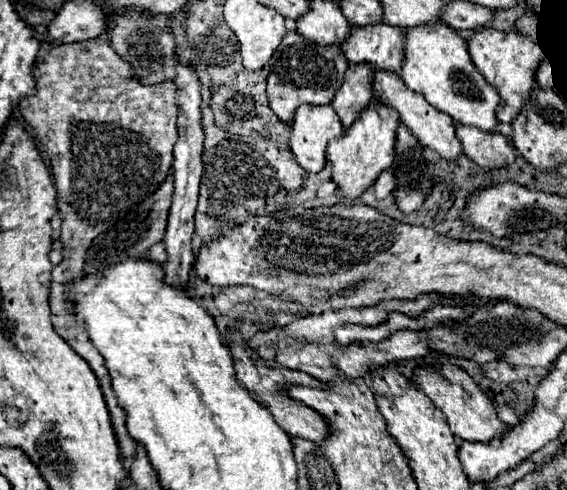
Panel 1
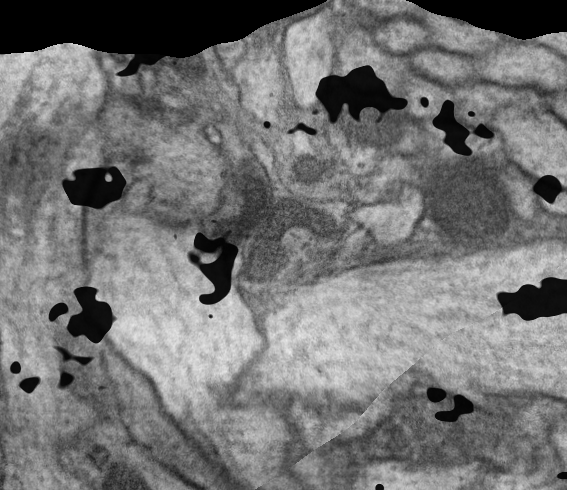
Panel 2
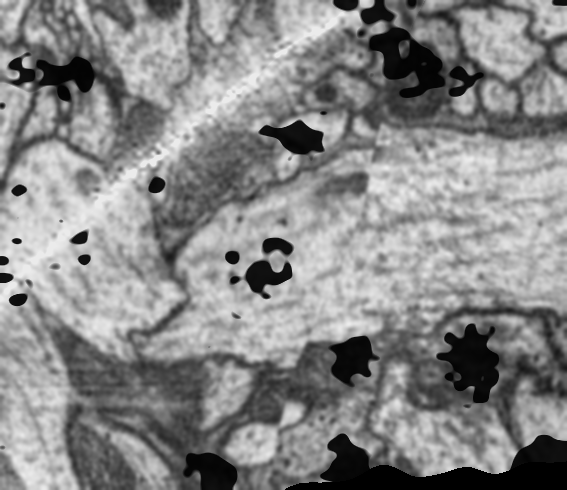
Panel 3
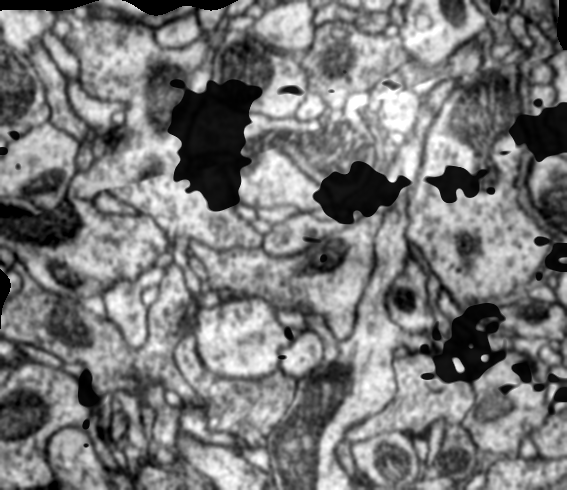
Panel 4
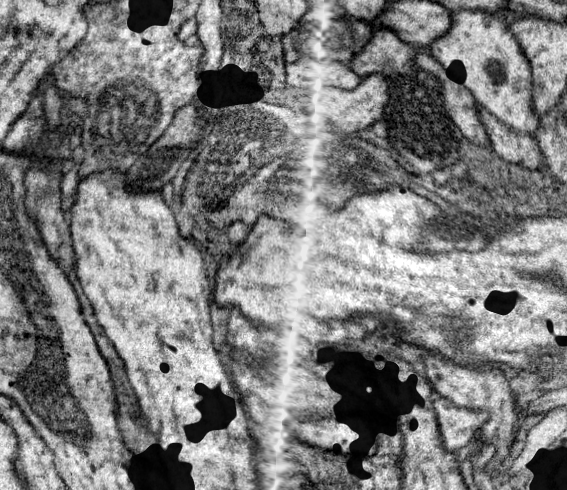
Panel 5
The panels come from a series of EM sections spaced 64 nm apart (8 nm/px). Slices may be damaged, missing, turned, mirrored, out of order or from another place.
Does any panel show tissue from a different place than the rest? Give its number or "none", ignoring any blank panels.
4

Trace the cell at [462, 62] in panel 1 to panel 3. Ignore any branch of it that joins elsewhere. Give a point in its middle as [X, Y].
[499, 40]

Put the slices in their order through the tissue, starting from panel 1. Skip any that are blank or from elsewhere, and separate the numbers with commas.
1, 5, 2, 3

